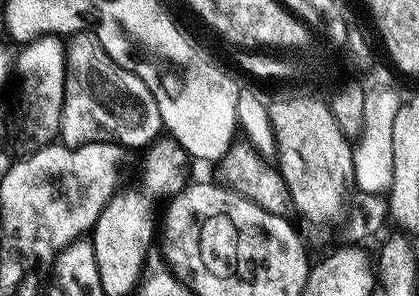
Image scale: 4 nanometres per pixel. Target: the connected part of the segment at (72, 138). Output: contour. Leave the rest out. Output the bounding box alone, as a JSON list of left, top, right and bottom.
[58,32,164,148]

